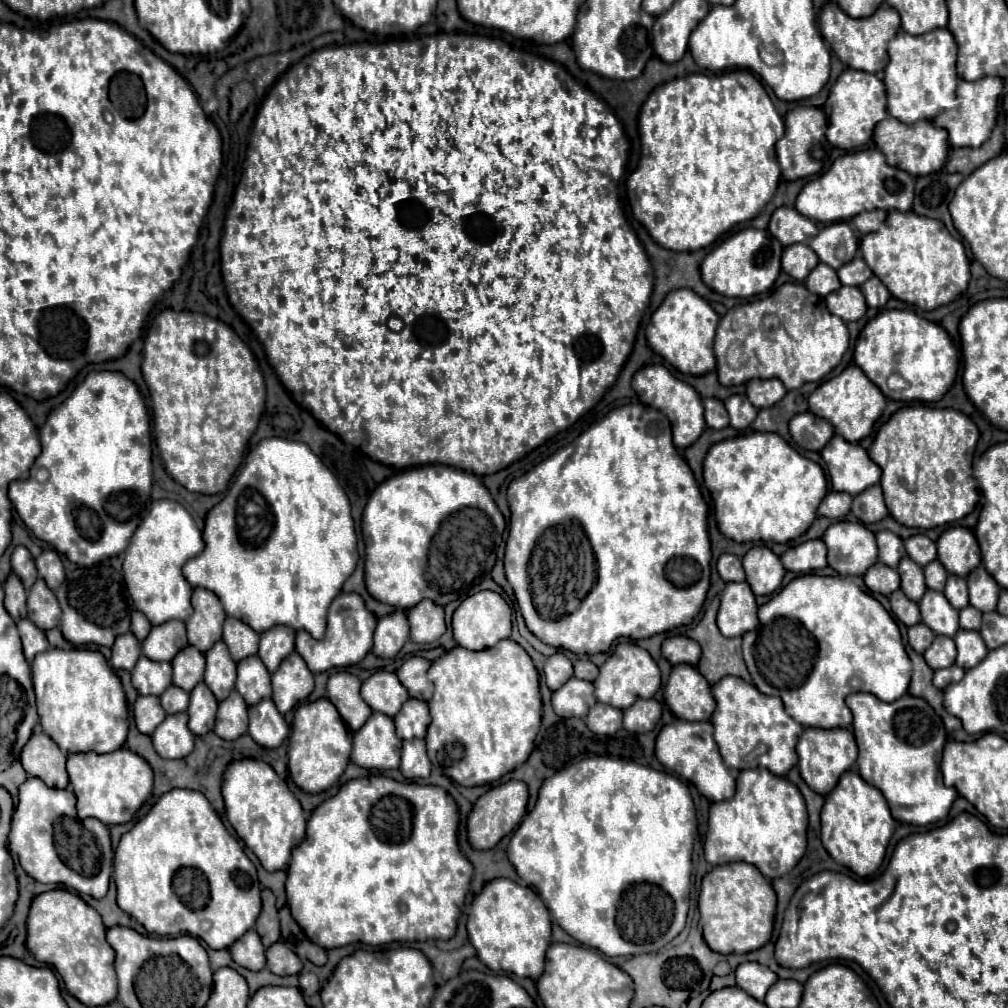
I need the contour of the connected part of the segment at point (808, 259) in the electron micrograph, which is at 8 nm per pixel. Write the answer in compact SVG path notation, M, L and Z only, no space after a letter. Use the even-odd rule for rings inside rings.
M795 243L795 245L783 249L781 267L783 267L783 271L787 271L793 279L805 281L807 275L817 267L817 263L819 263L819 257L817 257L815 251L811 251L811 247L805 245L805 243Z

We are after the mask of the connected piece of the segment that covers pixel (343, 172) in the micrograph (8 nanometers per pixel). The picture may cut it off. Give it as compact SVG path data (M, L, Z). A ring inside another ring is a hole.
M437 33L437 35L423 37L423 47L421 47L419 39L397 39L397 41L377 43L377 45L349 43L349 45L341 45L341 47L317 49L317 51L305 55L299 63L291 65L273 83L273 87L269 89L269 93L255 117L253 135L251 135L249 147L247 147L247 161L244 162L241 179L229 207L225 219L225 231L221 237L221 271L223 271L223 283L227 289L229 301L235 307L235 311L251 325L255 335L265 345L265 353L267 353L271 367L275 369L275 373L281 379L281 383L285 385L285 389L293 395L293 399L301 407L305 407L317 421L327 425L329 431L339 435L343 441L355 445L371 459L375 459L383 465L395 467L395 469L443 463L443 465L451 465L451 467L457 467L463 471L471 471L475 475L497 473L497 471L509 467L511 463L519 461L527 453L531 453L535 447L539 447L553 435L571 427L583 413L587 413L593 405L597 405L601 401L601 397L605 395L605 391L615 383L621 367L625 365L625 361L631 353L641 317L649 305L655 277L653 277L653 267L649 263L649 257L647 257L643 245L639 243L637 235L629 227L629 223L619 207L619 199L615 197L617 183L623 177L623 167L625 167L627 155L629 155L629 143L625 139L623 125L601 97L597 97L587 87L579 85L563 65L557 65L557 63L537 57L533 53L517 51L503 39L491 39L491 37L469 35L469 33ZM473 215L481 215L479 219L489 219L489 221L463 221L463 219L475 219ZM389 317L399 317L405 323L405 327L399 333L393 333L387 327Z

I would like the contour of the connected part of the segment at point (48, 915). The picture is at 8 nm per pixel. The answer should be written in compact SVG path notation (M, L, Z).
M53 889L33 899L27 919L27 949L37 961L53 965L65 981L65 989L81 1003L107 1005L117 997L115 951L105 941L101 915L67 889Z

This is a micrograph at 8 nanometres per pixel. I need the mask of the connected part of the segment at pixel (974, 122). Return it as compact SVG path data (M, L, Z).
M959 77L955 89L955 103L932 119L936 127L949 131L949 143L953 147L979 147L985 143L997 125L999 117L999 95L1003 93L1003 79L999 77L981 77L977 81L965 81Z

